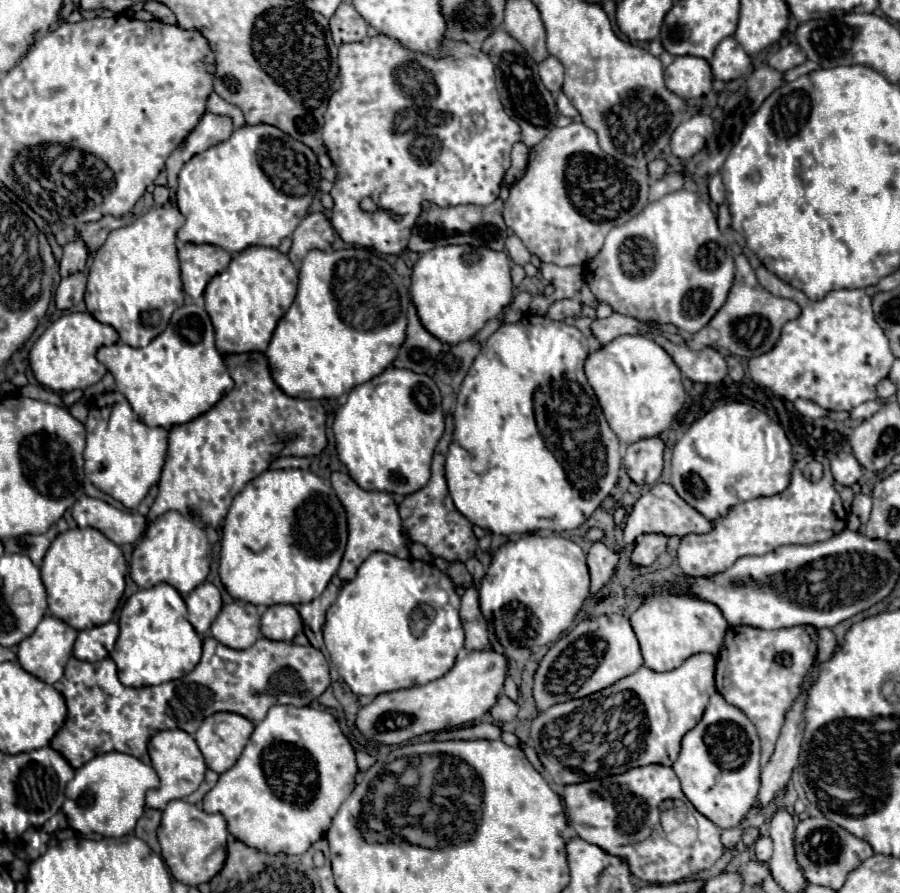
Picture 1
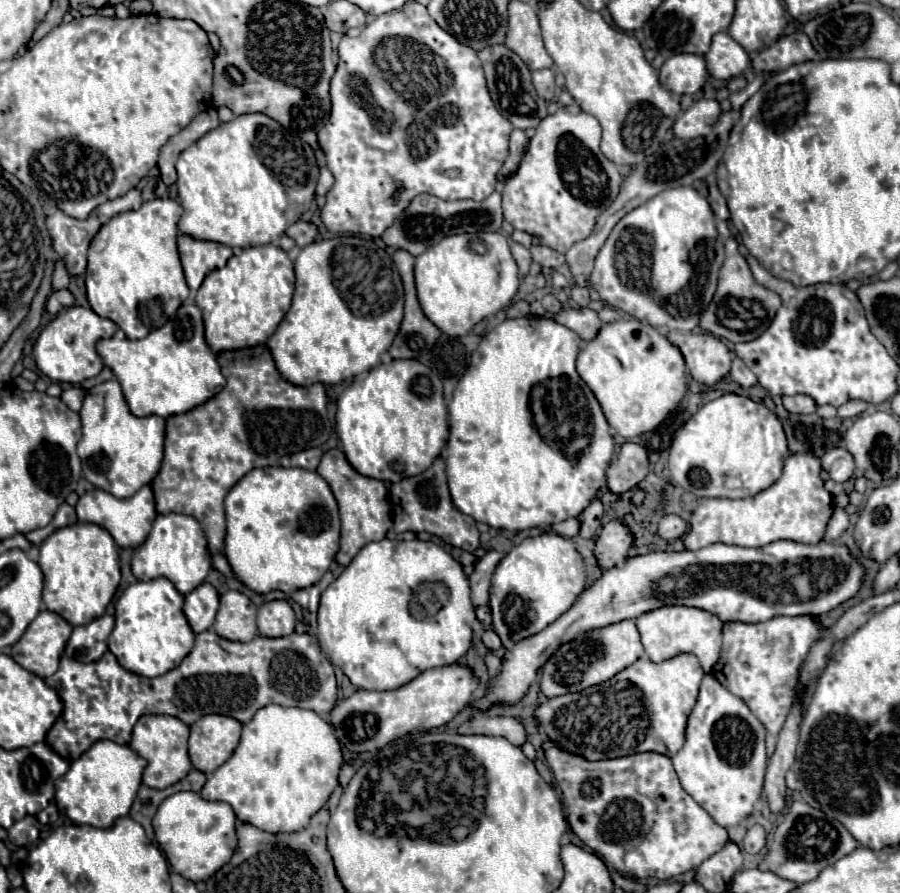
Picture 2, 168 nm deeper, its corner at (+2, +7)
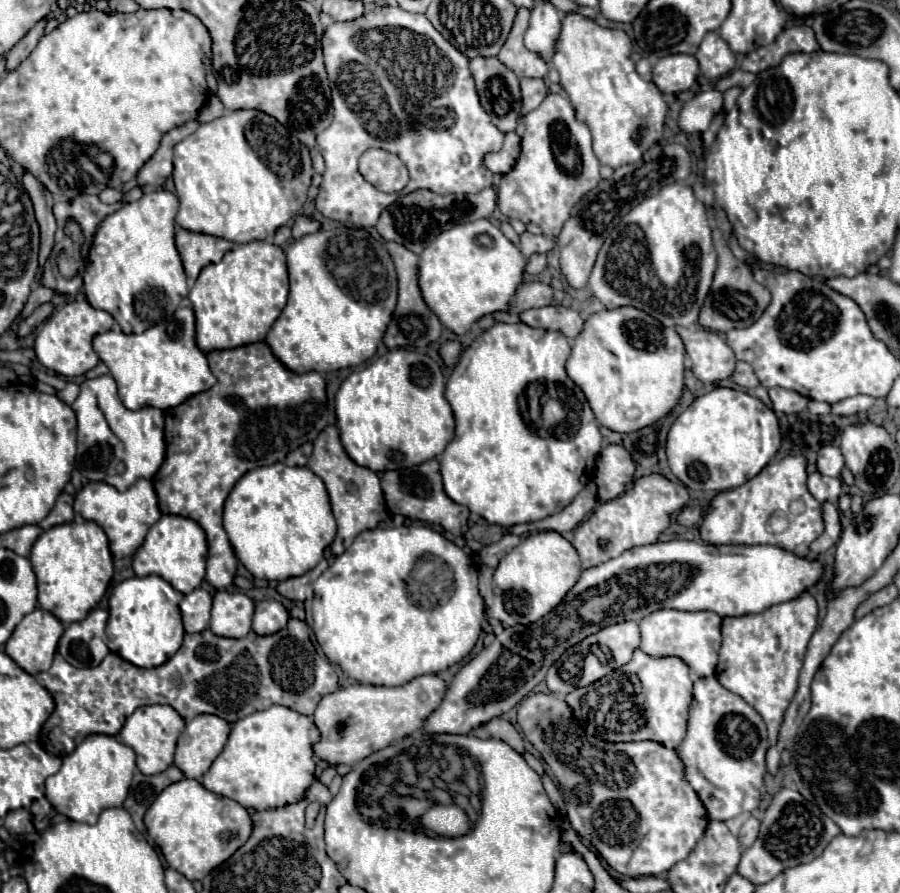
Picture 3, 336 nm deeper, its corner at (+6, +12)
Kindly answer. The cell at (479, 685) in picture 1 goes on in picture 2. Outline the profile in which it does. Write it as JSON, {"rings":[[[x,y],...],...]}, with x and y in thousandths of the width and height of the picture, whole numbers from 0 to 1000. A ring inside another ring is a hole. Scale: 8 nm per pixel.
{"rings":[[[496,745],[467,754],[460,763],[436,774],[396,774],[369,794],[369,814],[378,832],[391,841],[416,841],[444,825],[478,819],[502,807],[518,794],[533,763],[520,745]]]}

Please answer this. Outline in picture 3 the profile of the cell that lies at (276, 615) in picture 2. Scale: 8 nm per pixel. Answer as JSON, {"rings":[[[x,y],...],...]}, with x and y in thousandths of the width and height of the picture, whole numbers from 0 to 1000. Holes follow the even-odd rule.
{"rings":[[[293,672],[284,676],[282,683],[282,694],[280,694],[280,705],[289,712],[304,710],[313,705],[320,697],[320,685],[311,674],[304,672]]]}

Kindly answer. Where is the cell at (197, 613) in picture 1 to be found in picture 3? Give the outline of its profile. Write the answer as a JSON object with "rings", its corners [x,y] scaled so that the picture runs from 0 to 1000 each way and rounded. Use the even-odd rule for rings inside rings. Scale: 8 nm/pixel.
{"rings":[[[218,658],[216,663],[211,663],[211,665],[204,667],[204,672],[200,676],[200,683],[202,683],[204,705],[209,710],[224,708],[224,705],[231,703],[236,674],[236,667],[227,658]]]}

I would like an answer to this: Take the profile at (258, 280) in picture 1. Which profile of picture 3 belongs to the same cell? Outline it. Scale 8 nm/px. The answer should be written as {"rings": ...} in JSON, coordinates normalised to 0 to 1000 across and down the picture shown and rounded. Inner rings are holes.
{"rings":[[[284,269],[258,278],[242,296],[231,296],[209,329],[218,354],[218,385],[224,394],[289,383],[318,343],[320,307],[313,278]]]}

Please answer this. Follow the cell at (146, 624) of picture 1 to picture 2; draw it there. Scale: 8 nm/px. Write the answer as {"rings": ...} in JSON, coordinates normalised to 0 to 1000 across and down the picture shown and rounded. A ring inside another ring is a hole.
{"rings":[[[182,648],[151,651],[129,673],[129,702],[120,716],[120,727],[131,742],[151,756],[176,758],[193,749],[216,725],[216,707],[203,686],[204,669]]]}

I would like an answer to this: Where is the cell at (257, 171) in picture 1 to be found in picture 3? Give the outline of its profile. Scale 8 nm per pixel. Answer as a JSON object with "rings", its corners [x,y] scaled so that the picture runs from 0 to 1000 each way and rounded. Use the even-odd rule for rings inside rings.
{"rings":[[[260,123],[251,125],[249,130],[222,139],[216,150],[211,150],[207,157],[202,157],[193,166],[193,206],[196,206],[196,219],[200,224],[200,235],[196,240],[196,251],[213,258],[213,260],[224,260],[224,262],[236,262],[242,267],[251,267],[256,271],[273,273],[282,269],[298,269],[304,264],[304,260],[320,251],[324,242],[338,231],[340,226],[340,213],[344,208],[344,199],[349,195],[347,181],[342,175],[342,166],[336,163],[313,139],[311,139],[311,155],[324,155],[322,157],[322,168],[318,166],[316,170],[333,170],[333,193],[331,190],[313,190],[313,179],[311,179],[311,197],[302,193],[289,177],[287,172],[278,166],[271,152],[271,139],[282,132],[284,123]]]}

